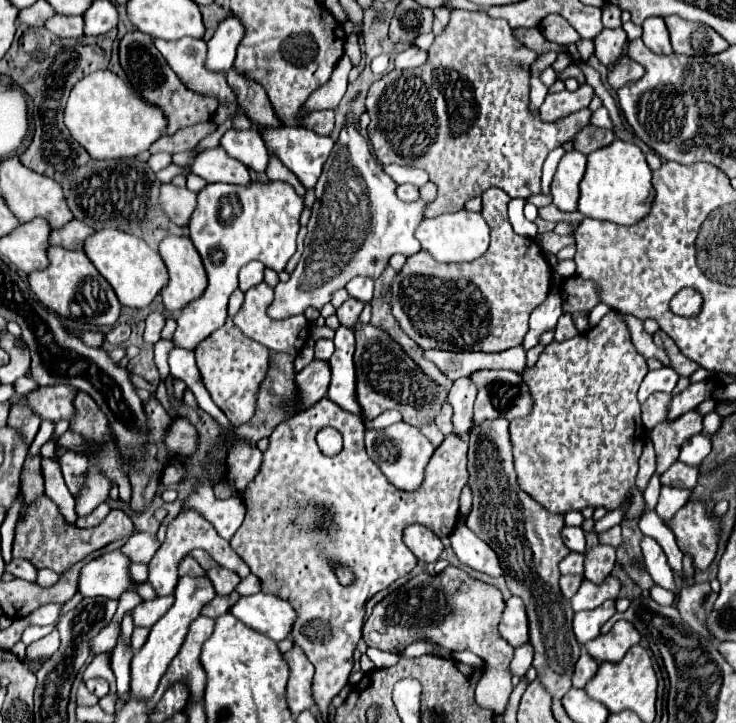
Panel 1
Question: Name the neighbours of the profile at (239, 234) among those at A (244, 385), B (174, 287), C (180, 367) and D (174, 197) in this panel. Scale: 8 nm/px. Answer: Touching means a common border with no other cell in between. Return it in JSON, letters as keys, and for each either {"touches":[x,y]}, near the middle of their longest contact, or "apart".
{"A":{"touches":[211,333]},"B":{"touches":[205,273]},"C":{"touches":[184,349]},"D":{"touches":[194,211]}}

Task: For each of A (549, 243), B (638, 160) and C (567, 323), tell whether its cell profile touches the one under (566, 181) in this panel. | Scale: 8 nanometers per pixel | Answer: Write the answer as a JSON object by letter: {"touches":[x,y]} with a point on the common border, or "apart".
{"A":"apart","B":{"touches":[580,182]},"C":"apart"}

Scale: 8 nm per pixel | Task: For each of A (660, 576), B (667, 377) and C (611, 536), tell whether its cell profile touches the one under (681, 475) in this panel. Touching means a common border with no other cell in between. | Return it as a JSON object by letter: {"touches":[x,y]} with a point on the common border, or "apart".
{"A":"apart","B":"apart","C":"apart"}

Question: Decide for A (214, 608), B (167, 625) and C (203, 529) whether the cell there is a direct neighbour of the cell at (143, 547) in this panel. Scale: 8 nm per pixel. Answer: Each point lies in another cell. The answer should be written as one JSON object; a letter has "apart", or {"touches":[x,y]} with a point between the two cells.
{"A":"apart","B":"apart","C":{"touches":[155,553]}}

